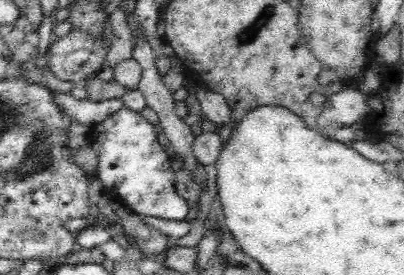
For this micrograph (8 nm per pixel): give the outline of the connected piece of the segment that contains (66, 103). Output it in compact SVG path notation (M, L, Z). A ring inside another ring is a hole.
M55 93L55 104L72 119L92 128L101 124L104 119L110 117L123 106L121 99L111 99L103 102L91 102L87 100L75 99L70 94Z

